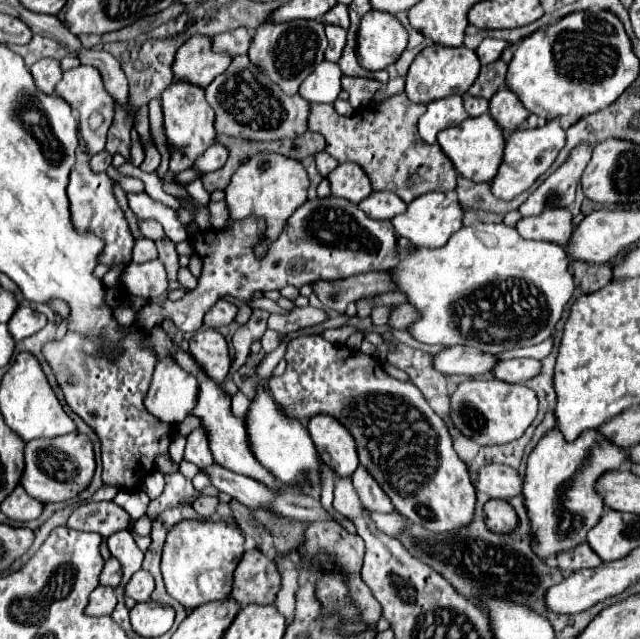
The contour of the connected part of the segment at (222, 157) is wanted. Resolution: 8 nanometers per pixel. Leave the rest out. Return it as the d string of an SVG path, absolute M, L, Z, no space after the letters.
M214 143L210 149L206 149L206 151L198 157L198 163L194 163L192 169L198 171L200 175L204 175L204 173L210 173L210 171L220 169L220 167L226 163L226 159L228 159L226 147Z

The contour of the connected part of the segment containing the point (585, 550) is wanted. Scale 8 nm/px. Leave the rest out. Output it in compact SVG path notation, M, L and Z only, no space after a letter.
M588 543L578 545L572 551L564 551L558 555L558 569L568 569L570 573L586 569L586 567L598 567L602 559L588 547Z

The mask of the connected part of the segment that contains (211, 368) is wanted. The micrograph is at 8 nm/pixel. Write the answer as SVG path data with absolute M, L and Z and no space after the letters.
M202 329L190 339L190 353L204 367L208 377L216 383L222 383L230 369L230 353L228 343L216 329Z

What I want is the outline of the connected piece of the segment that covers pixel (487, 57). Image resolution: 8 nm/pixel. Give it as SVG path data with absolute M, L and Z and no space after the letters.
M484 39L484 41L480 43L480 47L476 49L476 53L478 53L482 65L490 65L490 63L494 63L496 59L500 59L500 55L502 55L502 51L504 51L506 47L508 47L508 43L502 41L502 39Z

